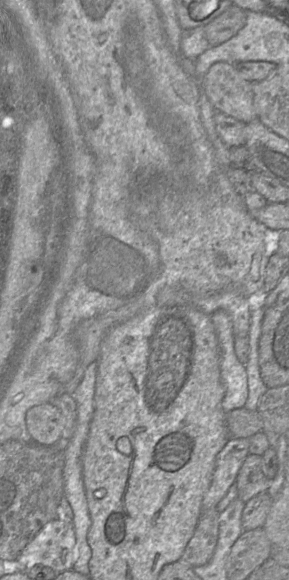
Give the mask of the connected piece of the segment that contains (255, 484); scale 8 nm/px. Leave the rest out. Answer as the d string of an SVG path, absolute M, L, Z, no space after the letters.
M249 454L244 460L236 481L238 496L243 502L247 502L253 497L267 493L270 480L262 471L262 457Z

